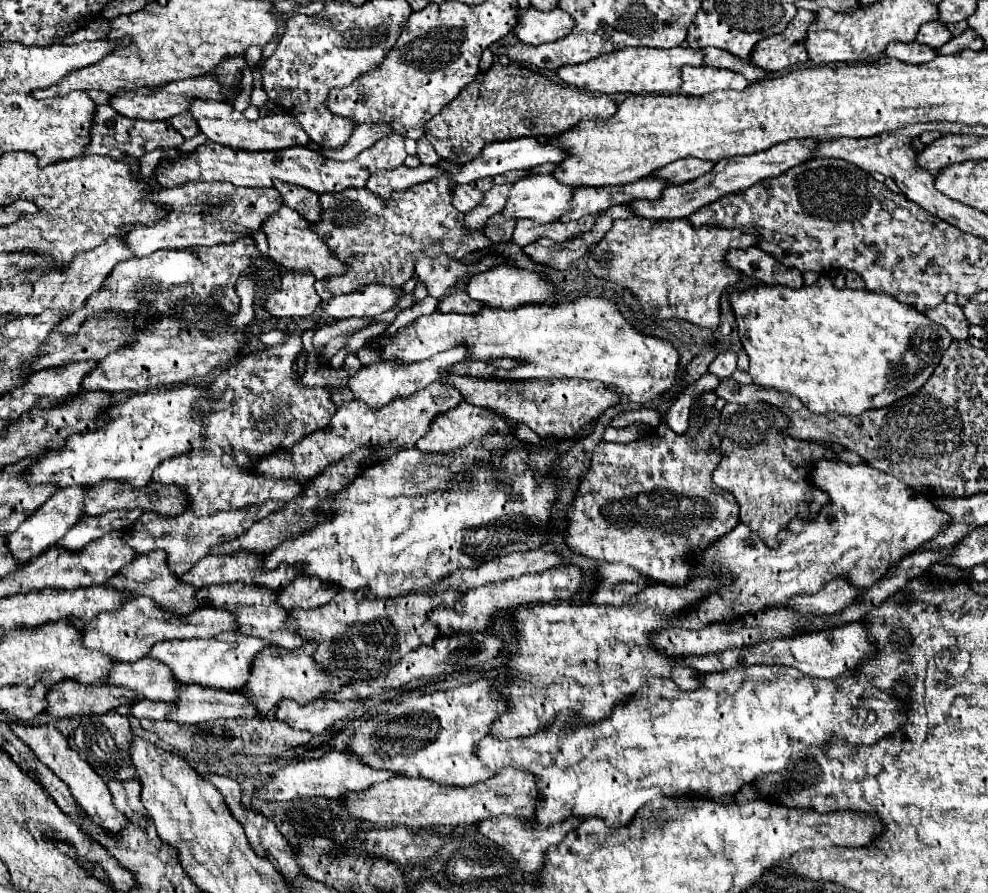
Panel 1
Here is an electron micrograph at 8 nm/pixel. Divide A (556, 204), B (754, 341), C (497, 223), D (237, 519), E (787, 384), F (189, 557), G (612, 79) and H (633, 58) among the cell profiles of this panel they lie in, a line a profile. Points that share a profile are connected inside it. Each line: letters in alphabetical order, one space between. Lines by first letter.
A
B E
C
D F
G H

